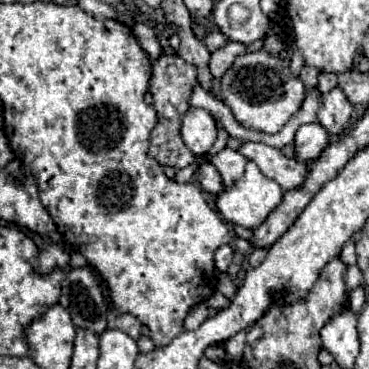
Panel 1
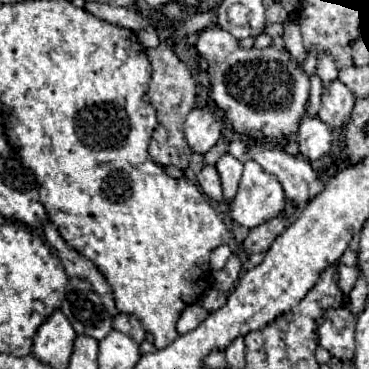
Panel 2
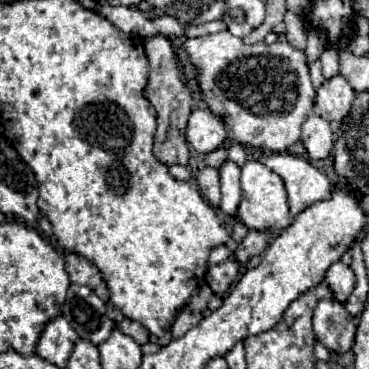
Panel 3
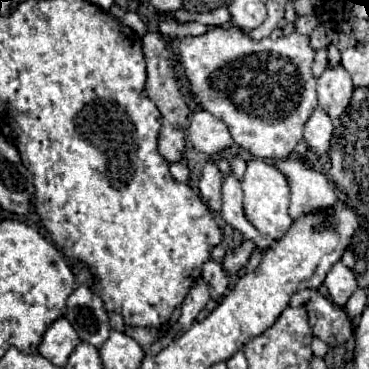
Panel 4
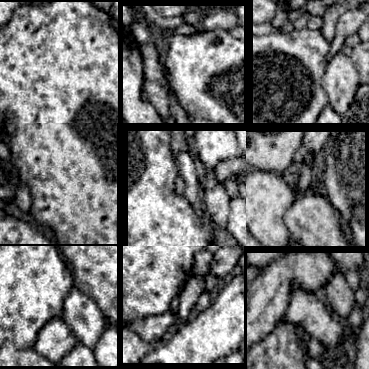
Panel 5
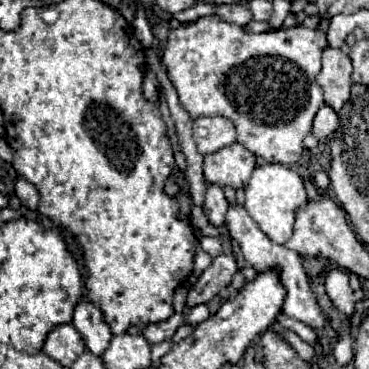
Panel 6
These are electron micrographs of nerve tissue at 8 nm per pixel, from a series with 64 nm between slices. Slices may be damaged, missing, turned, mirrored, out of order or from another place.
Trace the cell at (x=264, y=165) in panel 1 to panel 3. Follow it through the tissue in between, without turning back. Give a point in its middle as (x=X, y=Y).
(x=306, y=185)

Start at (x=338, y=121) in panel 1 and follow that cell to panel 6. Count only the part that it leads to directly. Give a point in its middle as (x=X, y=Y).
(x=335, y=79)

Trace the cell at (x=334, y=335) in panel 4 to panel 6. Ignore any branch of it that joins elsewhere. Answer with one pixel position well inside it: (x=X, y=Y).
(x=263, y=255)

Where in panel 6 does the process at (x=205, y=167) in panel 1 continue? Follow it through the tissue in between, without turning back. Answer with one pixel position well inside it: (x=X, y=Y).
(x=216, y=205)

